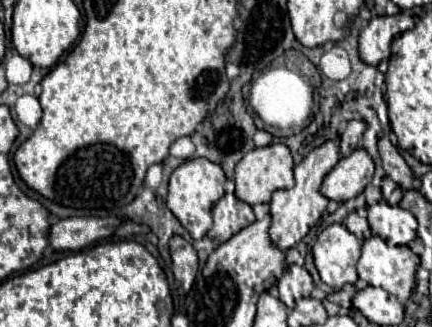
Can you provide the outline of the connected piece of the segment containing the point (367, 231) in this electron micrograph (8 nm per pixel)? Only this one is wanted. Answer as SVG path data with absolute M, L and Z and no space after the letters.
M351 212L351 214L345 218L343 224L345 224L347 230L353 232L359 240L367 240L367 238L371 236L371 228L369 228L369 224L367 224L367 218L361 218L357 212Z

